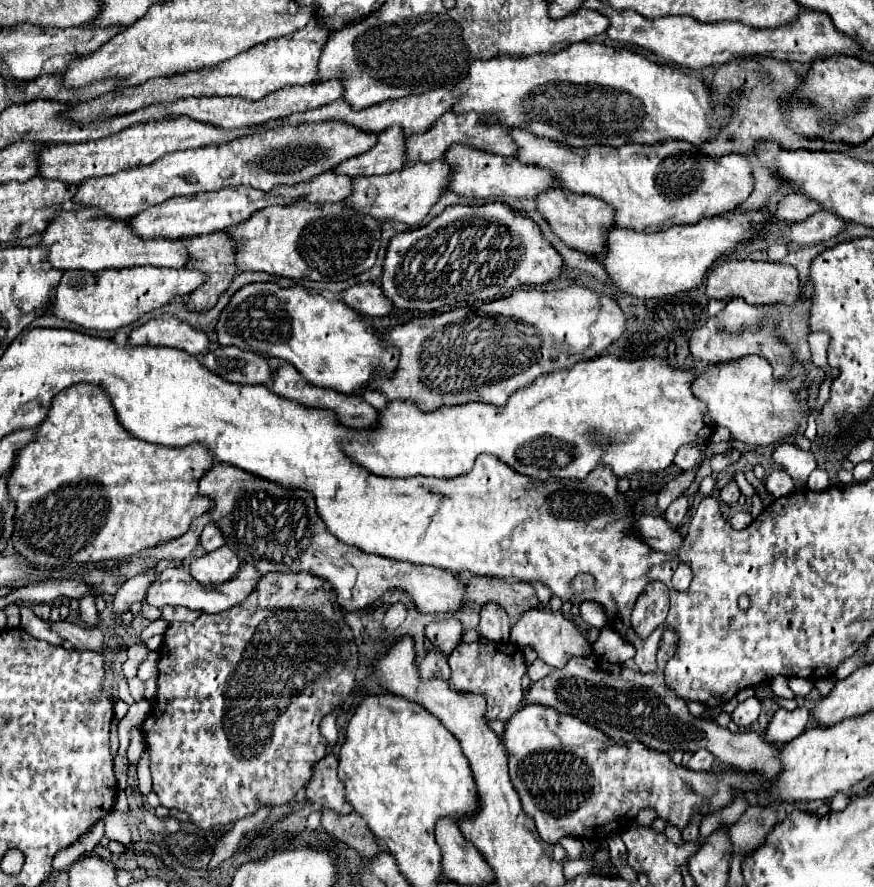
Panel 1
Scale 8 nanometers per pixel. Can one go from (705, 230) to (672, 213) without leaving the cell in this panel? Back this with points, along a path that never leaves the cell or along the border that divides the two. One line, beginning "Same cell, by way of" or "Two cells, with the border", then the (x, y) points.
Two cells, with the border (613, 226), (621, 228), (631, 227), (636, 231), (655, 233), (668, 230), (674, 225), (699, 223), (704, 219), (722, 216), (736, 210)

